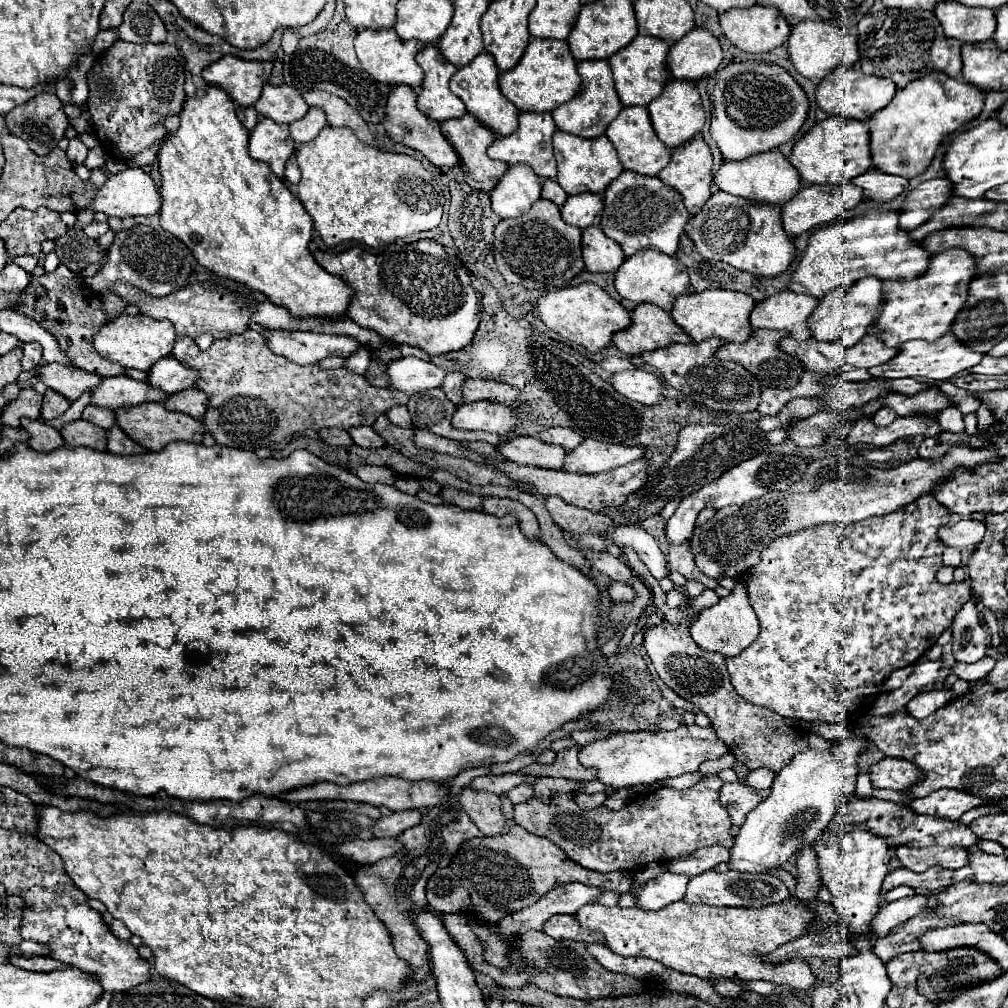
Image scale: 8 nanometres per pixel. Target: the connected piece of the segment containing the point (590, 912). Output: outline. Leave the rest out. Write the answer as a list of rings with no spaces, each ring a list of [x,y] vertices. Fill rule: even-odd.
[[[788,896],[782,904],[766,906],[760,910],[752,908],[716,908],[708,904],[686,904],[684,900],[674,902],[670,906],[664,906],[660,910],[642,910],[642,908],[620,908],[620,906],[602,906],[602,904],[586,904],[574,914],[576,924],[580,924],[586,930],[600,932],[604,936],[604,944],[620,954],[620,956],[644,956],[652,958],[666,968],[684,972],[684,974],[694,974],[698,978],[712,978],[712,976],[734,976],[742,980],[768,980],[774,984],[788,984],[794,990],[804,990],[810,988],[816,982],[816,976],[812,974],[810,966],[802,960],[790,960],[782,966],[772,966],[764,964],[756,952],[772,952],[780,944],[786,944],[790,940],[796,940],[798,936],[806,934],[808,924],[814,920],[814,912],[796,902],[792,896]]]

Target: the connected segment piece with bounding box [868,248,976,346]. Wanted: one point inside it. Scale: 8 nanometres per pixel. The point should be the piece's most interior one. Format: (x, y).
(925, 307)

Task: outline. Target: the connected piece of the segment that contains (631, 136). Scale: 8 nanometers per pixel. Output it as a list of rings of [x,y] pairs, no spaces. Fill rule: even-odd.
[[[642,106],[622,108],[622,112],[616,116],[616,120],[606,130],[606,136],[614,144],[618,158],[626,170],[632,170],[638,174],[658,174],[670,162],[670,150],[656,136],[652,122],[650,122],[650,114]]]

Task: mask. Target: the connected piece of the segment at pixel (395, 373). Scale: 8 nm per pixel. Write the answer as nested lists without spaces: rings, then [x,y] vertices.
[[[414,356],[398,358],[388,364],[390,386],[406,394],[416,394],[428,388],[438,388],[444,382],[446,370],[438,368],[432,362],[418,360]]]

